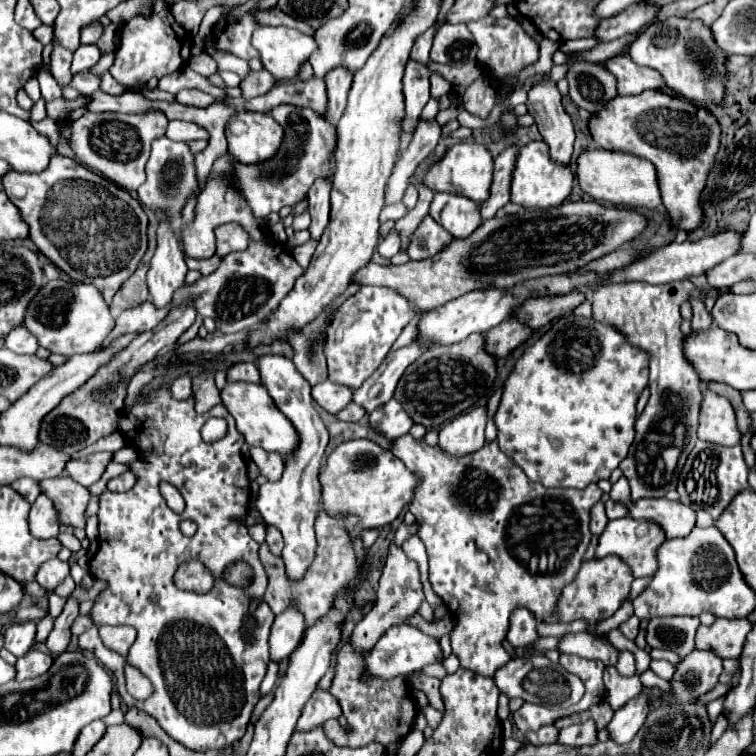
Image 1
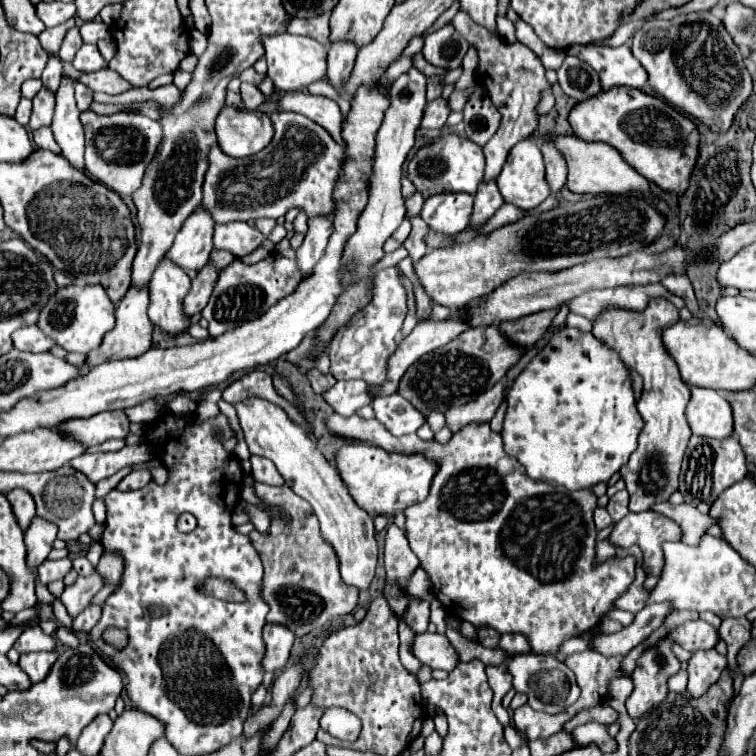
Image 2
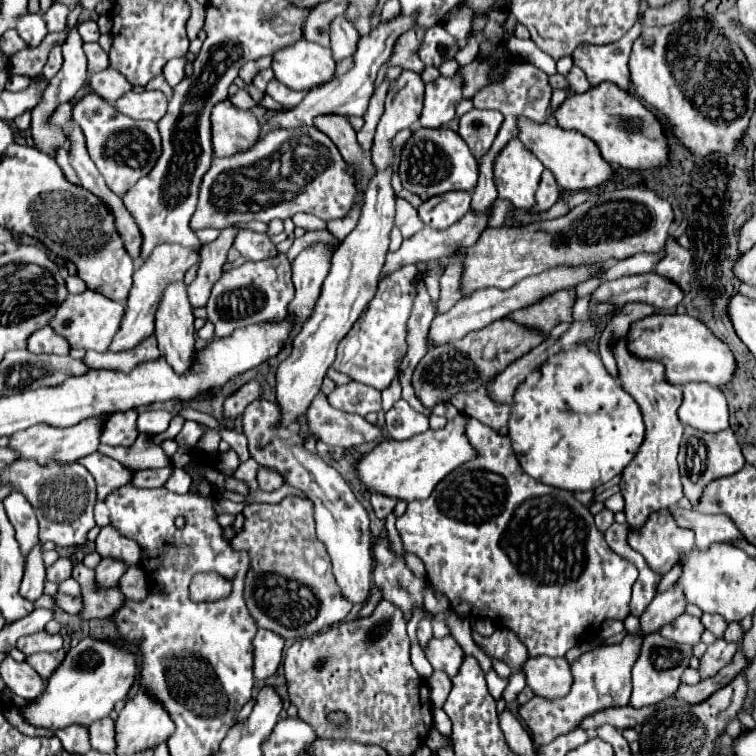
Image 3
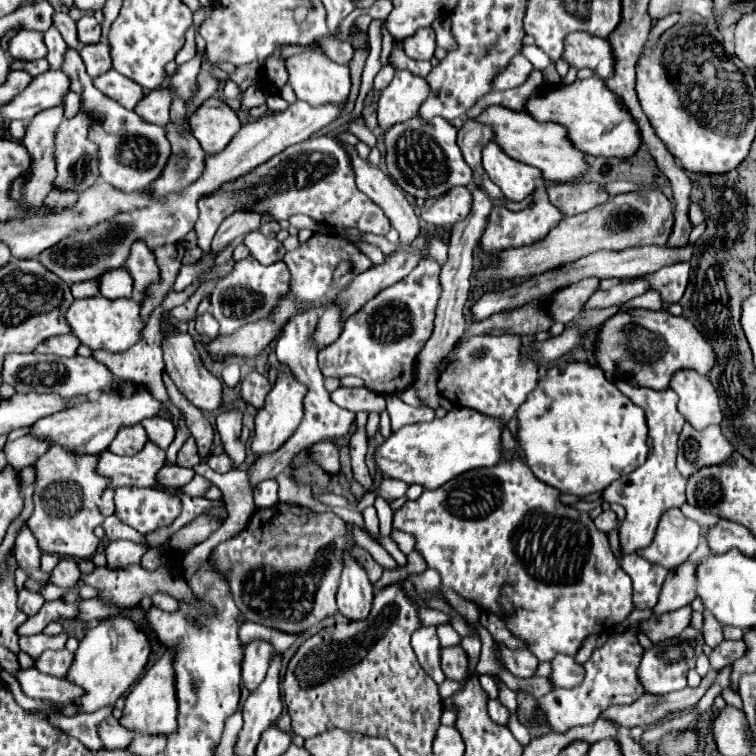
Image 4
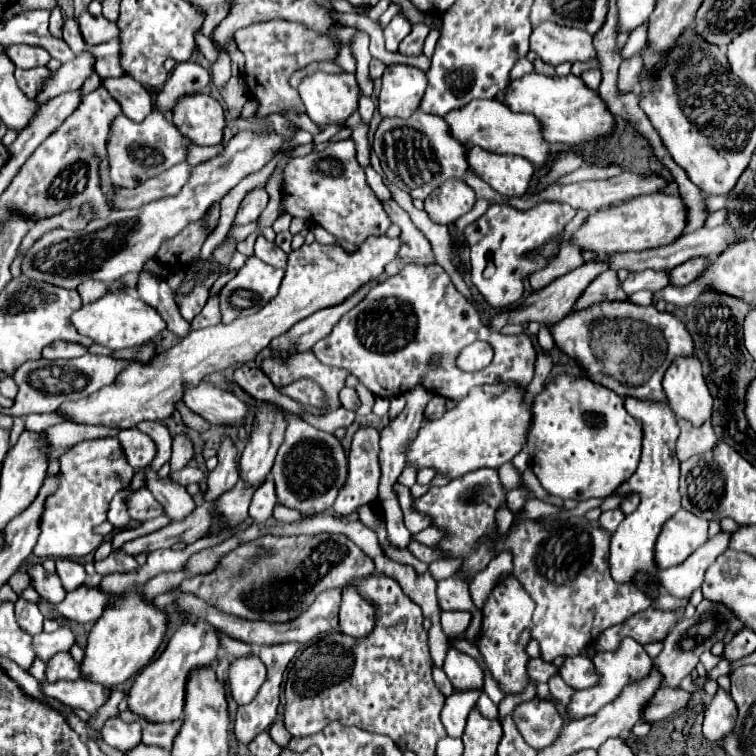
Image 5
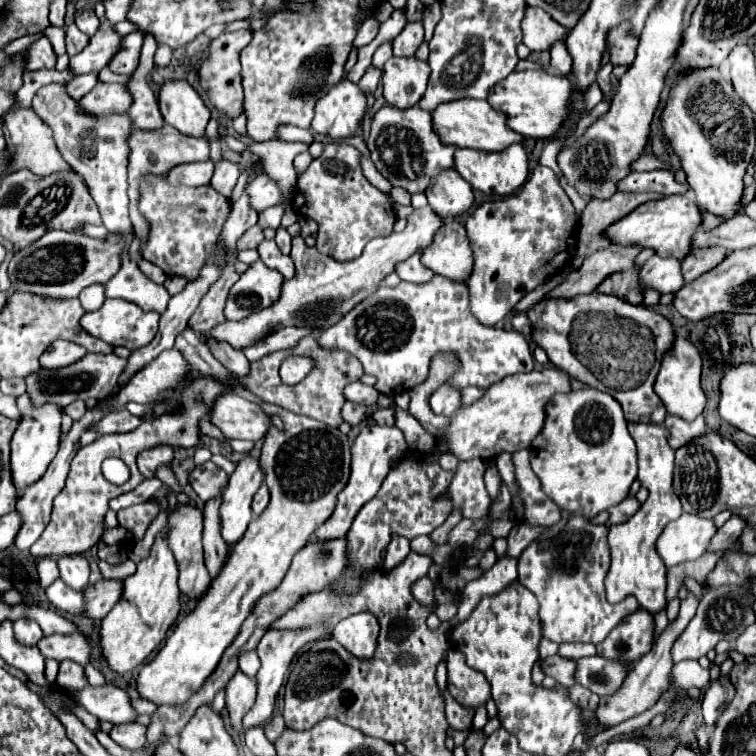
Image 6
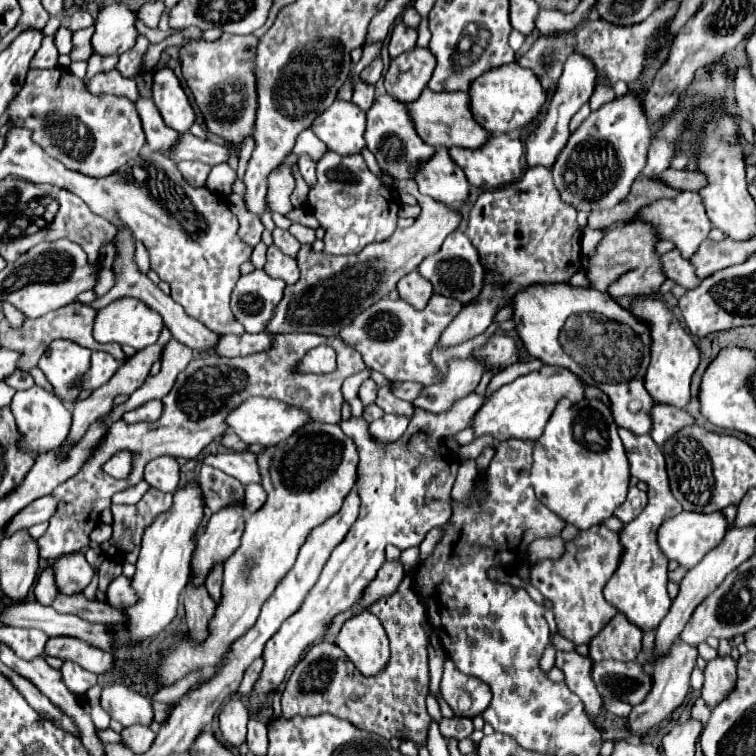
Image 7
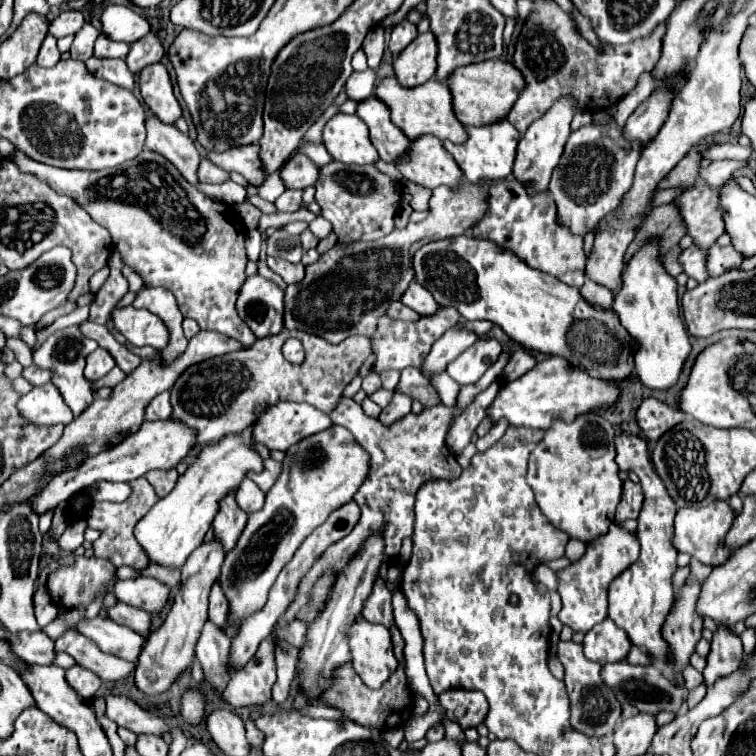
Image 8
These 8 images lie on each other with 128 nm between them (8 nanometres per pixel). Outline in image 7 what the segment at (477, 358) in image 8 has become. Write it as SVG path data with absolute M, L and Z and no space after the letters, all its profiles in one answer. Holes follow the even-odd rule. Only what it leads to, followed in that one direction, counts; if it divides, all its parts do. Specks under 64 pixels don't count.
M452 360L448 376L442 384L428 386L428 392L420 392L420 396L412 402L414 408L422 408L428 412L444 412L452 408L452 404L464 396L468 396L480 382L484 374L484 364L476 364L474 360Z

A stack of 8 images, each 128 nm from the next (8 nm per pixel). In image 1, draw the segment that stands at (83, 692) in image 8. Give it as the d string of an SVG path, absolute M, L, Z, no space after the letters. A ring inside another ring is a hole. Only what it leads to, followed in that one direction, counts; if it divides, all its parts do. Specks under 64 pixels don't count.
M32 650L32 652L28 652L28 654L18 658L18 662L14 666L16 668L16 680L42 676L44 672L48 672L50 666L52 666L52 656L50 654Z

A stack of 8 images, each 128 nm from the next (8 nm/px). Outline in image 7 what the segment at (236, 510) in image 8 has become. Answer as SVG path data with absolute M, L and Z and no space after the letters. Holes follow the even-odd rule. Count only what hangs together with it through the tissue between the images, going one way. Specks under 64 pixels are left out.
M202 464L198 484L204 492L204 504L212 512L218 512L220 508L224 508L228 504L244 500L244 486L236 478L224 474L218 468Z

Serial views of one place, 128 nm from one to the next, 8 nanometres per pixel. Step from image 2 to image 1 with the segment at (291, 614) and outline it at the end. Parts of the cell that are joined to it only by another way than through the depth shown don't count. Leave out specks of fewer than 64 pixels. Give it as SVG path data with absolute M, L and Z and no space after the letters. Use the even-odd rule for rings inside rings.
M324 512L316 518L316 538L318 538L318 550L312 566L308 568L306 576L300 580L300 584L292 584L292 602L300 608L306 624L312 626L318 618L322 618L334 602L336 592L348 586L348 582L356 576L356 556L352 556L352 538L348 536L346 528ZM266 544L260 546L260 560L268 574L268 590L264 594L264 600L274 614L280 614L290 606L290 580L284 572L284 562L282 558L274 556Z

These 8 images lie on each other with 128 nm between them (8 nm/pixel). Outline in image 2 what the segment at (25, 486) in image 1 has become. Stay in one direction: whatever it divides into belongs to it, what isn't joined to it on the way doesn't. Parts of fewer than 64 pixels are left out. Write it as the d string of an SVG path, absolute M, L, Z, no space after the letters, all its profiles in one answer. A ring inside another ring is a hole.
M14 488L12 492L8 492L8 500L14 508L18 524L26 530L30 526L30 520L36 516L36 506L34 506L30 492L24 488Z

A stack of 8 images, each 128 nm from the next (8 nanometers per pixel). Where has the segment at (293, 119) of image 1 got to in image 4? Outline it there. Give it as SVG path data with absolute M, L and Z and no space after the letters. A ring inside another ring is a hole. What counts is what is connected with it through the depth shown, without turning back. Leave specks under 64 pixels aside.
M326 134L292 144L284 152L272 156L272 160L260 164L260 168L248 172L248 176L240 176L240 180L224 184L224 188L220 188L220 192L212 192L212 196L202 196L198 200L198 210L200 216L196 220L196 232L198 246L204 252L210 252L210 242L222 220L238 210L268 214L278 222L288 220L294 214L306 214L320 224L358 228L360 232L372 232L378 236L386 236L390 230L390 220L384 216L382 208L356 188L346 150Z

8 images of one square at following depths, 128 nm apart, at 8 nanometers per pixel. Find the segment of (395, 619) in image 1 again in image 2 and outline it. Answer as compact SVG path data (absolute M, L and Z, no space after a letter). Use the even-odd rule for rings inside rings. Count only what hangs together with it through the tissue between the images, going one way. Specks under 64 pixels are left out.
M396 524L388 526L384 558L386 582L398 582L402 588L406 588L412 572L418 568L420 562L416 554L410 550L404 532ZM412 600L408 602L408 608L400 616L416 634L424 632L430 622L430 602L428 600Z

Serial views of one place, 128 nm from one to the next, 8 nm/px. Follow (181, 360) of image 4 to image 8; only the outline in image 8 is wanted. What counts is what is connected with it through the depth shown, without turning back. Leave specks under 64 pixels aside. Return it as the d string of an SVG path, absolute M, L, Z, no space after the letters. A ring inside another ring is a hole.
M280 402L280 404L272 404L264 412L260 412L260 416L256 416L256 420L252 424L252 440L268 446L270 450L282 450L284 452L292 444L300 442L302 438L312 436L316 432L322 432L328 426L332 426L332 420L324 412L320 412L318 408L312 408L310 404L304 404L304 402L302 404Z

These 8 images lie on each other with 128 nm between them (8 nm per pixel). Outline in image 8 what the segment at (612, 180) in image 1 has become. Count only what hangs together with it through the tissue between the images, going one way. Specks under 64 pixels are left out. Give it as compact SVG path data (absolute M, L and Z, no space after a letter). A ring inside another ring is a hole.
M394 78L382 80L376 86L376 96L380 96L380 100L384 100L390 106L392 122L398 124L406 132L406 136L410 136L410 140L432 134L432 136L436 136L440 140L450 140L450 142L462 144L462 140L468 138L464 124L460 124L460 120L454 114L452 94L450 94L450 88L446 84L430 80L430 82L426 82L426 84L418 86L418 88L406 90L396 82L398 80L394 80Z

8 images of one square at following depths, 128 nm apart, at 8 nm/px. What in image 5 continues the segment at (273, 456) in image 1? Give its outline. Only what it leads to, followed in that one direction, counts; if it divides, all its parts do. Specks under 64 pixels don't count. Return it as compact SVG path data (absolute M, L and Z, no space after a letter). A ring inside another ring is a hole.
M266 478L264 484L254 492L252 504L250 504L250 518L254 518L254 522L262 524L272 516L272 508L278 504L276 500L276 490L272 484L272 478Z

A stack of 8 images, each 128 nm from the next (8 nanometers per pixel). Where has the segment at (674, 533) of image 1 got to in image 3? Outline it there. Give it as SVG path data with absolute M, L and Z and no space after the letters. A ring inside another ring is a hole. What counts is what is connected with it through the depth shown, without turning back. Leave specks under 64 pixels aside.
M672 508L672 516L684 528L694 530L694 534L696 534L696 546L700 550L706 550L712 542L724 542L724 540L740 536L738 528L734 526L734 522L726 514L710 516L710 514L698 512L698 510Z

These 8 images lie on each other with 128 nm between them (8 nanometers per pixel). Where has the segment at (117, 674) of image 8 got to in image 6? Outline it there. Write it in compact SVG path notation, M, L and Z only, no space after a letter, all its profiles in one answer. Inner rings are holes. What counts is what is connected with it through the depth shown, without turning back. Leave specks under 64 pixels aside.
M74 632L72 636L60 636L60 634L44 636L38 644L38 650L42 652L44 658L52 658L58 662L70 658L86 666L90 660L90 646L80 632Z

